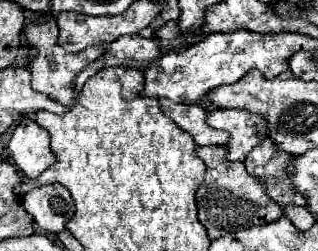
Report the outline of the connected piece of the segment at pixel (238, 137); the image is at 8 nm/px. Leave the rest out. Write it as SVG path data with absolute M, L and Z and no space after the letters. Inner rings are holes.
M208 110L206 122L212 128L224 130L230 134L226 144L226 160L236 162L244 160L248 152L266 138L266 122L262 116L250 114L248 110Z

